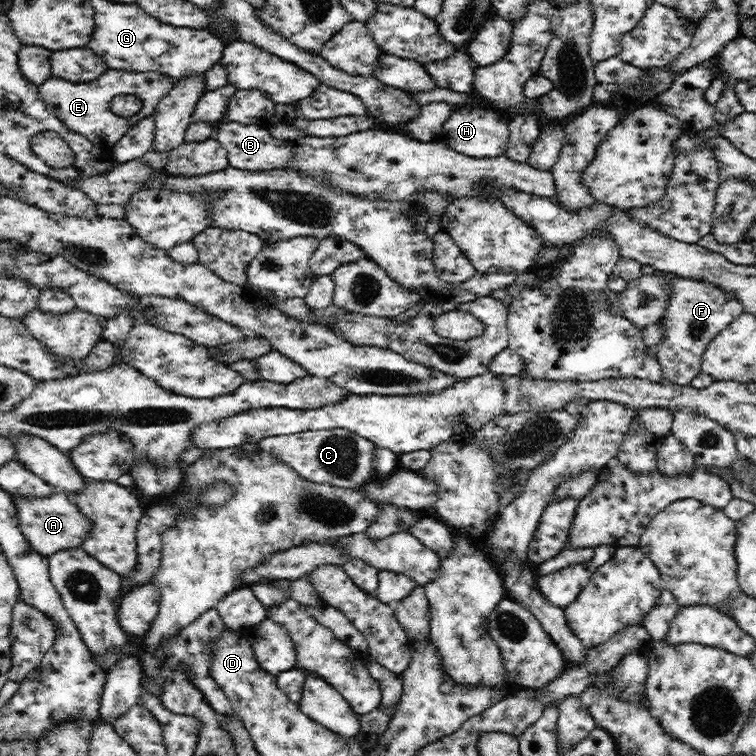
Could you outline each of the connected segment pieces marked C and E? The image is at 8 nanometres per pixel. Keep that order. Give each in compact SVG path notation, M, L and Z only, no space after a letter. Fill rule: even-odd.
M346 429L308 430L294 434L267 436L258 445L262 450L279 456L304 478L313 482L361 489L372 481L370 462L372 462L373 442Z
M115 68L106 69L102 76L98 76L98 80L88 84L70 84L70 81L59 78L49 78L42 86L37 87L39 98L45 102L47 112L54 118L62 121L71 131L85 136L93 145L100 146L104 151L112 148L133 126L140 123L145 118L152 117L156 104L162 100L167 92L172 90L175 81L171 76L163 72L155 70L146 70L146 72L138 72L137 70L116 70ZM119 94L135 94L142 100L143 107L132 116L123 116L112 112L111 100Z

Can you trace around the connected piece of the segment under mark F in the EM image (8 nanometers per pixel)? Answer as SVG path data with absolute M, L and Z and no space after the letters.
M678 277L673 288L670 306L667 308L666 340L655 356L662 371L662 378L682 386L690 385L693 378L701 373L700 358L706 346L730 324L731 320L743 313L743 308L732 295L719 288L702 282Z

